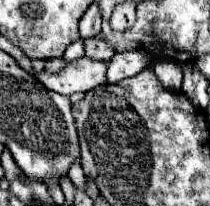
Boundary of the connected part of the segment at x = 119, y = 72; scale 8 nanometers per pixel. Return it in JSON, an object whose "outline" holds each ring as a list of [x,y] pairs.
{"outline":[[[131,51],[131,53],[117,53],[109,61],[107,67],[107,83],[119,83],[127,77],[137,75],[141,69],[147,67],[147,57],[141,51]]]}

